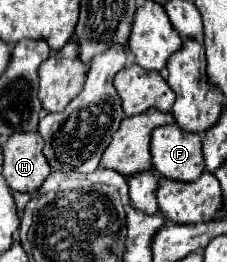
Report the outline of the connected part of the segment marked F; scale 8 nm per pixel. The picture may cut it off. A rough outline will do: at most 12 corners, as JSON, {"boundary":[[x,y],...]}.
{"boundary":[[177,124],[153,130],[151,156],[165,178],[205,170],[201,136]]}

